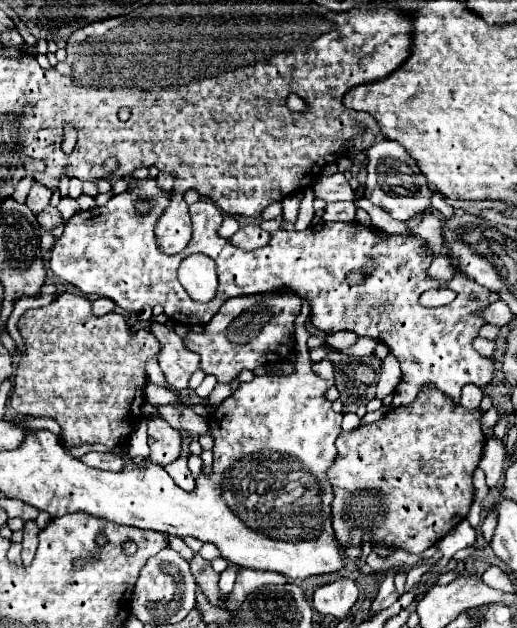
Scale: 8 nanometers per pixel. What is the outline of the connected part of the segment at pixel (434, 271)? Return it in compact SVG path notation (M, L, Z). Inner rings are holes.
M436 257L434 259L434 265L430 267L430 275L434 279L450 279L452 273L450 273L450 267L446 265L446 259L444 257Z

